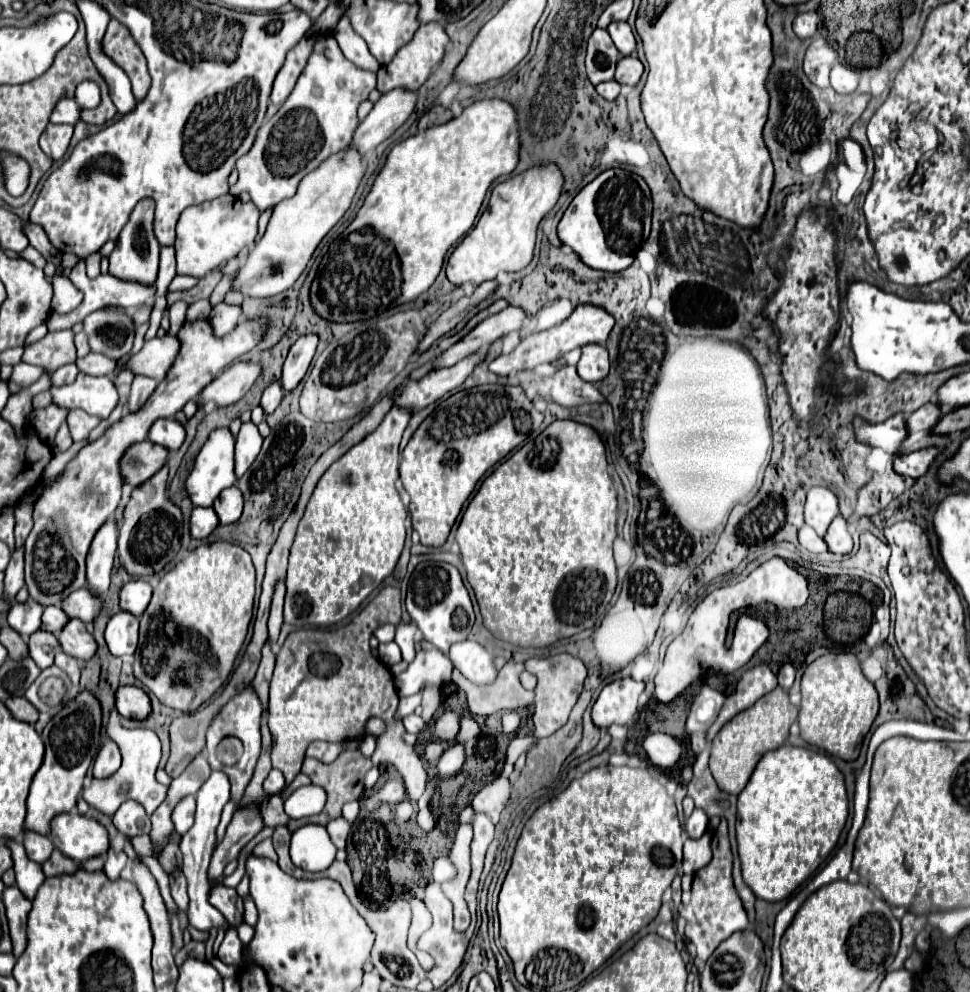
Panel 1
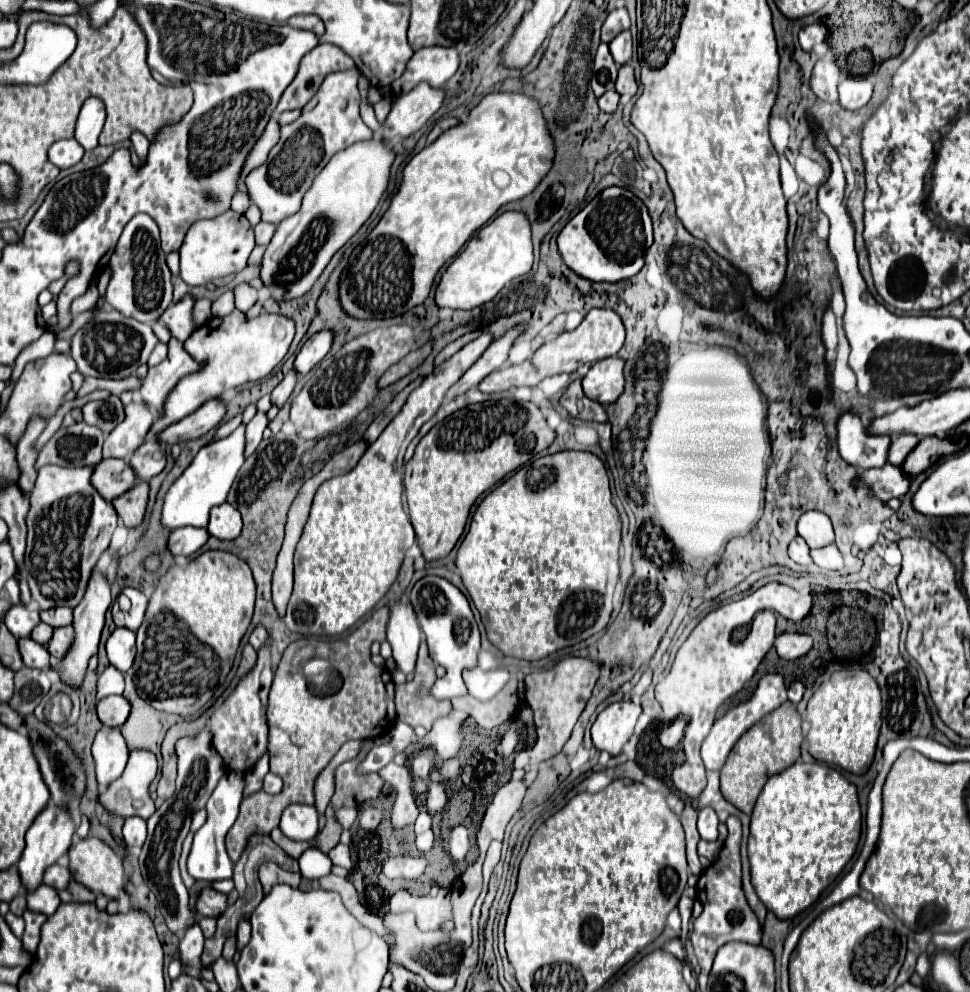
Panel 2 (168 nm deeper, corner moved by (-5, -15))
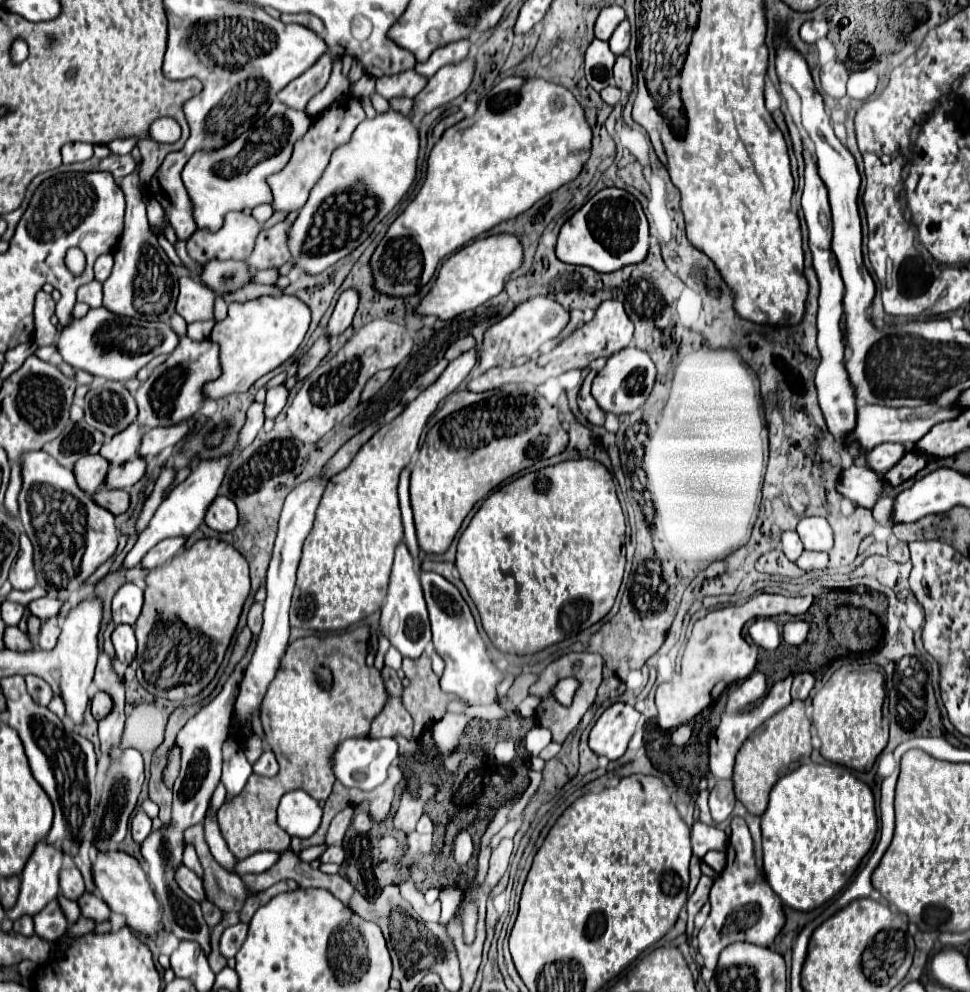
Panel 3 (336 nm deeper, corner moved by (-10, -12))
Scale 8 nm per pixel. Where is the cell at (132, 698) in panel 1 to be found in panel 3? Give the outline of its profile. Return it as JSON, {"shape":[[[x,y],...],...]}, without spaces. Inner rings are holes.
{"shape":[[[98,691],[98,693],[94,695],[94,699],[92,699],[92,715],[94,715],[94,719],[96,719],[96,721],[104,719],[104,717],[110,713],[110,709],[112,709],[112,699],[110,699],[110,695]]]}

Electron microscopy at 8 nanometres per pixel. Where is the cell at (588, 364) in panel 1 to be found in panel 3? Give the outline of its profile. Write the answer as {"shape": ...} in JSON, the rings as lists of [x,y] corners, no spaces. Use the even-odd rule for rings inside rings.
{"shape":[[[626,347],[618,353],[614,353],[606,365],[598,371],[598,375],[594,377],[592,383],[592,397],[596,399],[598,407],[604,413],[614,413],[614,415],[626,415],[626,413],[634,413],[636,409],[640,409],[654,387],[654,377],[656,375],[656,365],[652,363],[650,355],[638,347]]]}

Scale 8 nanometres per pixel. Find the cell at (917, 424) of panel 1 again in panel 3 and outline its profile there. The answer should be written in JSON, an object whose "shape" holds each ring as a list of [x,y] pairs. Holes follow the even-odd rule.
{"shape":[[[886,443],[886,445],[878,445],[874,447],[868,457],[864,459],[866,465],[870,465],[870,469],[874,469],[874,473],[886,473],[890,467],[894,467],[906,453],[904,445],[894,445],[894,443]]]}

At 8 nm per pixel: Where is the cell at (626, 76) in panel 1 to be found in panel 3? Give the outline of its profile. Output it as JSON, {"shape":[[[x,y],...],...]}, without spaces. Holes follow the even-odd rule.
{"shape":[[[626,55],[616,57],[616,65],[614,65],[614,81],[616,81],[616,87],[620,87],[622,91],[632,91],[630,59],[628,59]]]}

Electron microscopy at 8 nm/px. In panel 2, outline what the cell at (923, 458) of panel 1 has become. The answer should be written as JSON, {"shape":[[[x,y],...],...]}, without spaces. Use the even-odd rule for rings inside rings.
{"shape":[[[885,464],[883,468],[873,468],[873,470],[865,470],[863,480],[859,480],[857,484],[869,484],[875,492],[877,498],[881,498],[883,502],[891,500],[891,498],[899,498],[905,496],[909,486],[911,486],[911,476],[905,476],[905,472],[901,472],[901,466],[895,464]]]}

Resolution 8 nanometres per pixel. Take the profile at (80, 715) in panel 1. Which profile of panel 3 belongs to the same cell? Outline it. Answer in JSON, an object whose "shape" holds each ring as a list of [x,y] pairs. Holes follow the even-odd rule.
{"shape":[[[40,841],[26,863],[20,877],[20,895],[16,905],[8,911],[8,919],[18,921],[18,917],[40,913],[52,899],[58,897],[58,873],[62,869],[62,851],[54,845]]]}

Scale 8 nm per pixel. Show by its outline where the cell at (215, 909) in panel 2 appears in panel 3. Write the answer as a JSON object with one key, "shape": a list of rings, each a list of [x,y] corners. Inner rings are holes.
{"shape":[[[180,865],[180,867],[176,869],[176,875],[174,875],[174,877],[176,877],[180,889],[182,889],[188,897],[192,897],[194,901],[204,901],[204,899],[206,899],[206,893],[204,893],[204,889],[202,889],[202,879],[200,879],[196,873],[192,873],[188,867]]]}

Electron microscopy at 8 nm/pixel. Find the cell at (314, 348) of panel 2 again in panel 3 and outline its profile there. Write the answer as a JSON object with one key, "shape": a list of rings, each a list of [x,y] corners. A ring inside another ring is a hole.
{"shape":[[[346,289],[340,295],[340,299],[338,299],[338,303],[334,307],[334,313],[330,317],[328,331],[326,331],[330,337],[338,337],[346,327],[350,327],[350,323],[354,319],[354,313],[358,309],[358,299],[360,297],[358,297],[356,289]]]}

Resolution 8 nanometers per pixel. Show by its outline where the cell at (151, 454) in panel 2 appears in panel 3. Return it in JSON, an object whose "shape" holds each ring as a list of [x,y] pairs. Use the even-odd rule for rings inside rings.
{"shape":[[[134,457],[122,465],[110,467],[110,473],[106,475],[104,487],[108,489],[128,489],[134,483],[138,483],[144,477],[146,461],[142,457]]]}

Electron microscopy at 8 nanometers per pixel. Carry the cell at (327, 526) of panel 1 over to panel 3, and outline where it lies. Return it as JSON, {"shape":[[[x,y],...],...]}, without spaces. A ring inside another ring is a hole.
{"shape":[[[470,349],[454,359],[446,371],[406,409],[360,447],[352,463],[334,475],[316,511],[316,521],[304,541],[302,561],[290,607],[290,627],[334,631],[360,623],[382,607],[386,597],[394,549],[402,541],[402,519],[398,507],[398,475],[411,463],[418,449],[420,433],[438,403],[456,391],[476,365],[476,351]]]}

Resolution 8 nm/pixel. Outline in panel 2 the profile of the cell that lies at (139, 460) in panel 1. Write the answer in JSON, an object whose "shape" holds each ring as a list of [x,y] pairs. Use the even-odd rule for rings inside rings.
{"shape":[[[109,458],[97,464],[91,482],[101,492],[101,496],[105,496],[105,500],[113,502],[115,496],[123,496],[139,480],[137,480],[137,474],[129,468],[129,462]]]}

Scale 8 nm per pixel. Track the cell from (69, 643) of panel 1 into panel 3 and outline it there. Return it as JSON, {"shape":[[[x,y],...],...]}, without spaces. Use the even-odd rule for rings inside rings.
{"shape":[[[52,617],[52,619],[46,619],[42,621],[40,625],[40,633],[38,633],[38,645],[42,649],[54,649],[56,641],[58,641],[58,635],[60,635],[60,627],[58,627],[58,621]]]}

